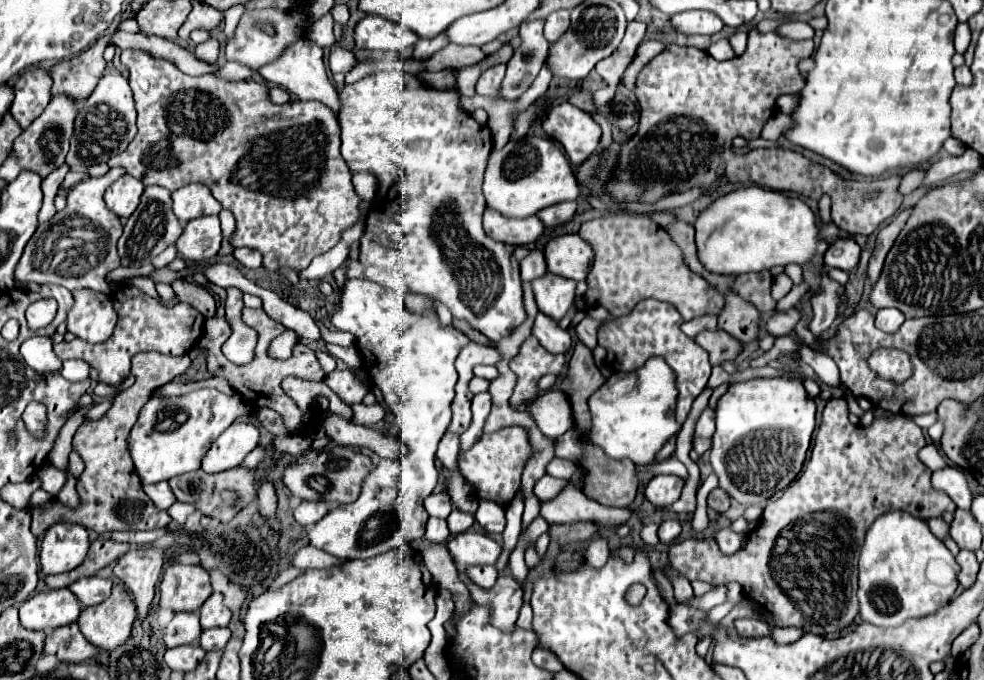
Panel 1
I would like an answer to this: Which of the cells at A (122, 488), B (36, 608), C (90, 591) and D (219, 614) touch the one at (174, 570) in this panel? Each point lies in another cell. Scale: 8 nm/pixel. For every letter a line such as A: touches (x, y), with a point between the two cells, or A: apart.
A: apart
B: apart
C: apart
D: touches (205, 599)

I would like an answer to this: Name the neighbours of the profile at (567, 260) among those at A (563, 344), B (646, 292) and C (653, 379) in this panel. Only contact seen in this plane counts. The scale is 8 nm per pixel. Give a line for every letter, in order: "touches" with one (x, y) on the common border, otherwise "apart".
A: apart
B: touches (592, 251)
C: apart

